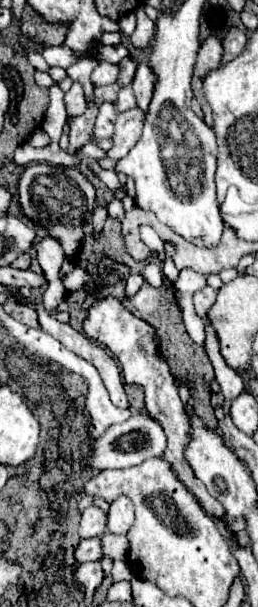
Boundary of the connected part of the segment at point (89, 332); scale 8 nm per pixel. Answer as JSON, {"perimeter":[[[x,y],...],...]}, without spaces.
{"perimeter":[[[99,297],[91,305],[91,309],[87,311],[87,317],[83,319],[83,331],[85,331],[87,337],[107,345],[113,351],[113,355],[121,363],[125,383],[137,383],[145,389],[145,409],[151,417],[161,421],[161,425],[167,433],[167,449],[163,453],[163,459],[173,467],[173,471],[177,471],[177,477],[181,479],[181,483],[185,483],[185,487],[199,499],[201,507],[209,515],[223,517],[223,505],[207,493],[205,485],[193,475],[191,467],[187,465],[187,461],[183,457],[183,449],[189,443],[189,415],[185,413],[185,407],[179,399],[177,385],[173,383],[173,375],[169,371],[169,365],[167,365],[165,357],[159,351],[159,341],[157,341],[157,335],[155,335],[155,327],[149,325],[147,321],[135,317],[129,309],[123,307],[123,303],[119,299]]]}

